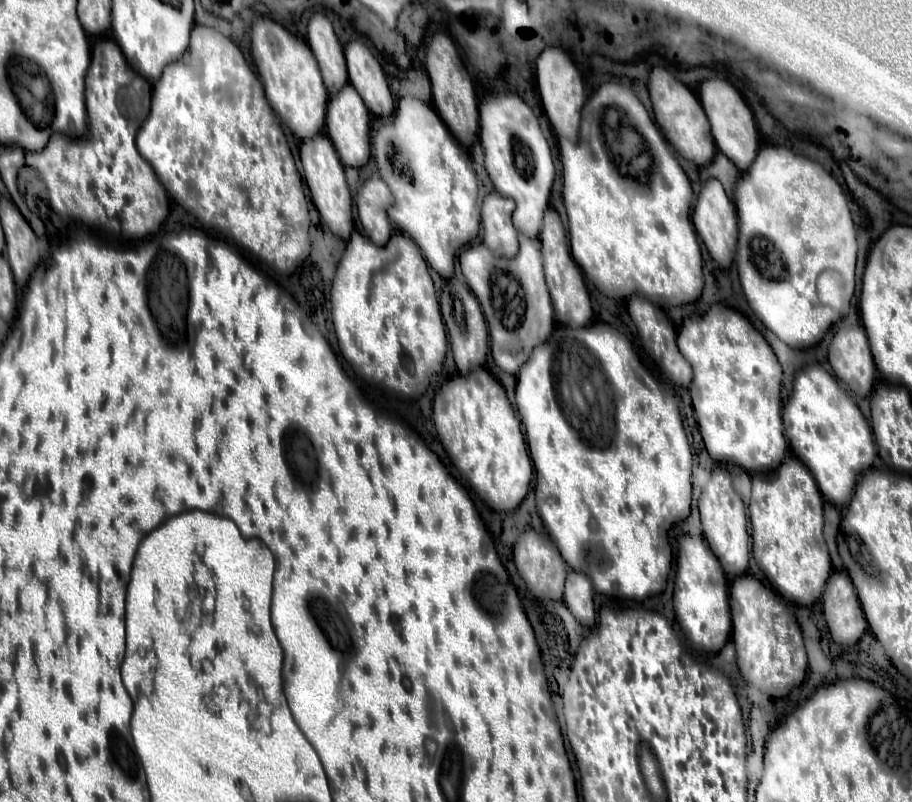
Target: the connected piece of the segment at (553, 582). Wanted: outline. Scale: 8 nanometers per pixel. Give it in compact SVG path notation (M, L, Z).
M526 527L514 545L514 563L518 567L518 573L526 581L528 589L540 601L562 601L568 565L556 549L554 541L548 537L548 533L536 533L532 527Z

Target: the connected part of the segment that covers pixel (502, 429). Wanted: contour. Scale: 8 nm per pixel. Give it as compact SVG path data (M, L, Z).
M486 367L472 369L468 377L454 375L440 387L438 395L434 397L434 425L454 467L464 479L468 479L470 487L484 499L484 503L496 511L510 511L520 505L532 481L532 459L522 433L522 421L508 401L502 383Z

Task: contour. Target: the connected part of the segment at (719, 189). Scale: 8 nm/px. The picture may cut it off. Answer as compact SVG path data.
M710 177L704 185L702 191L698 195L696 207L694 207L694 227L698 231L698 235L702 237L704 245L708 247L712 259L716 263L720 263L722 267L728 267L734 259L734 251L736 251L736 241L738 241L738 227L736 227L736 213L734 213L734 205L730 203L722 183L716 177Z

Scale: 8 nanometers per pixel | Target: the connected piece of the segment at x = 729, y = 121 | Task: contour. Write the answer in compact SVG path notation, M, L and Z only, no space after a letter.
M720 77L704 79L700 83L698 95L700 95L700 103L710 119L716 147L724 155L728 155L740 171L746 171L750 167L750 163L756 159L758 145L760 145L760 137L758 137L758 129L756 129L756 121L754 121L752 111L748 109L748 105L740 97L740 93L726 79L720 79Z

